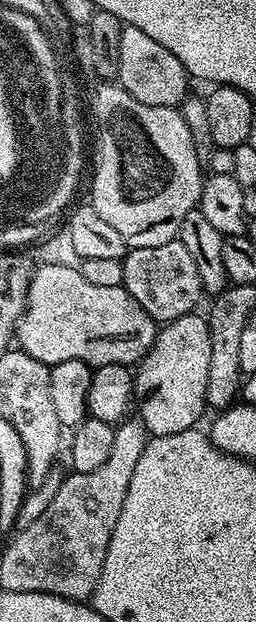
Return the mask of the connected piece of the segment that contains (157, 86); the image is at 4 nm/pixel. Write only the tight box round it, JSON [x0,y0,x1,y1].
[117,27,189,108]

